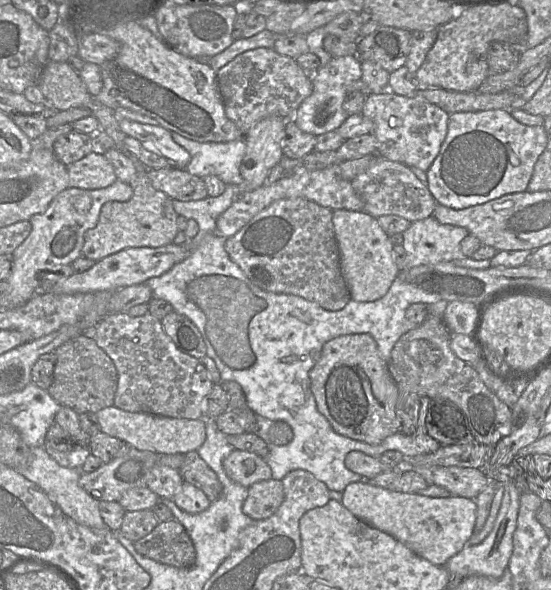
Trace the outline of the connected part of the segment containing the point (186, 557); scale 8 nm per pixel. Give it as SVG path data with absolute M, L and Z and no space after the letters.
M175 519L158 522L143 538L133 542L142 556L179 568L190 568L196 562L194 544L184 526Z

